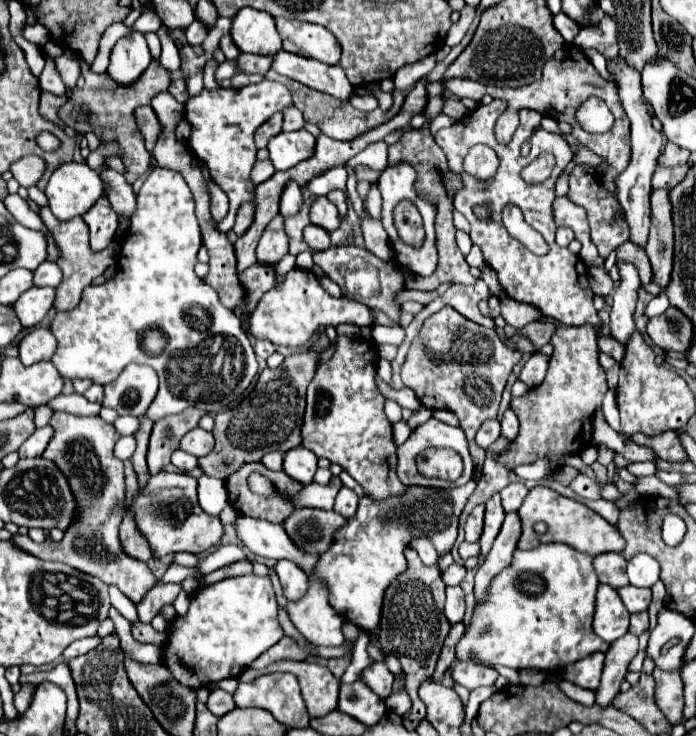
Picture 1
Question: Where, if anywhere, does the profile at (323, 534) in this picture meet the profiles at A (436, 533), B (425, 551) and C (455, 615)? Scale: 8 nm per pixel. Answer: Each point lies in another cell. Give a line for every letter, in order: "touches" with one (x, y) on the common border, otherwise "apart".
A: touches (332, 539)
B: apart
C: apart

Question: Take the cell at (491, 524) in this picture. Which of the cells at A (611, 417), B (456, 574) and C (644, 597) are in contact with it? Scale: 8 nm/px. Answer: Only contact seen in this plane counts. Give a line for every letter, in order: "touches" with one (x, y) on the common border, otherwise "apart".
A: apart
B: apart
C: apart

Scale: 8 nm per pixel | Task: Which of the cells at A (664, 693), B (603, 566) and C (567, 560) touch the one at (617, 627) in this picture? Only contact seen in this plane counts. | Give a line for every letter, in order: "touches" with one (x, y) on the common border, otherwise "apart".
A: apart
B: touches (608, 585)
C: touches (592, 618)

